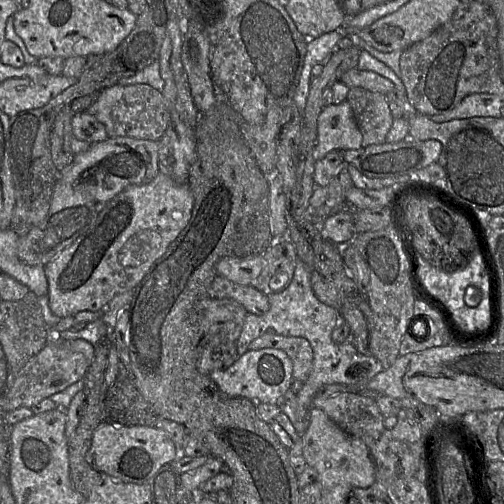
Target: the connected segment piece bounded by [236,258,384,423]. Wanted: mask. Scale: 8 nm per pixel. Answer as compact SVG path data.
M297 258L293 278L282 291L268 295L270 309L262 314L247 313L242 331L236 341L238 356L249 350L249 344L264 333L276 333L283 336L303 337L312 347L313 362L307 379L297 393L297 414L300 420L308 417L312 400L323 385L343 384L350 387L351 392L366 392L370 379L382 372L383 366L374 356L364 356L351 341L334 343L331 334L339 322L339 312L321 302L315 295L311 285L311 273L305 263Z

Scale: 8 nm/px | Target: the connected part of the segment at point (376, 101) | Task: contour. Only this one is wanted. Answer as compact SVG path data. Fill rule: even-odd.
M350 88L347 100L362 133L362 147L386 143L394 117L386 96L363 88Z

